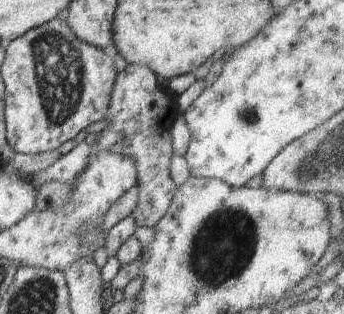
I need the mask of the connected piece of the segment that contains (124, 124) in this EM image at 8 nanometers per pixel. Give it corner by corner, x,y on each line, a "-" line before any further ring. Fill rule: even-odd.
128,64
116,76
106,116
111,120
111,127
101,131
103,134
94,145
79,143
44,171
24,178
34,187
49,181
69,183
83,172
91,155
99,151
119,153
129,157
135,163
138,172
138,203
131,215
135,217
138,226
154,227
167,212
173,198
172,192
176,188
169,172
170,158
174,152
170,130
179,114
175,94
157,84
157,75
147,65

